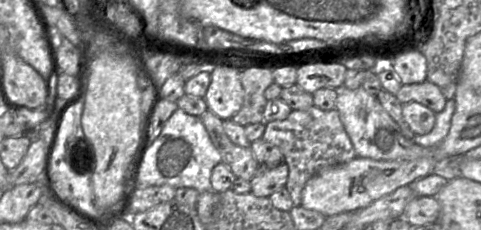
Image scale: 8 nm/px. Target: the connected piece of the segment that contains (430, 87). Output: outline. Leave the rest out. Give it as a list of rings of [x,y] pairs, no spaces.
[[[428,80],[421,83],[402,84],[396,97],[402,104],[418,102],[435,113],[441,112],[447,102],[439,87]]]

